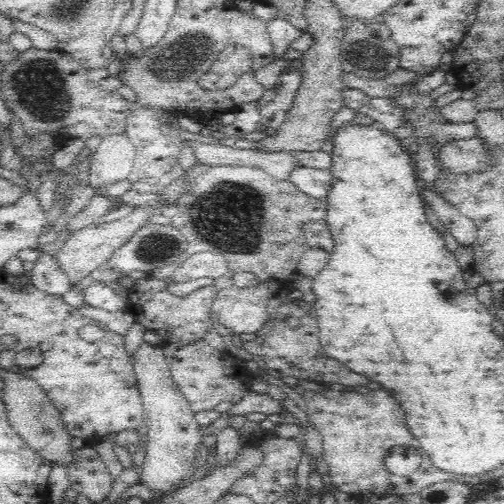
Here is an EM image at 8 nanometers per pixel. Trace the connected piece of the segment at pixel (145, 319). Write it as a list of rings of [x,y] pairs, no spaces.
[[[148,274],[140,284],[134,284],[130,292],[132,294],[125,309],[134,316],[135,322],[143,324],[148,331],[160,334],[165,343],[179,342],[189,345],[204,341],[206,332],[214,328],[214,322],[210,318],[217,296],[214,286],[199,288],[186,298],[177,298],[168,291],[166,283]]]

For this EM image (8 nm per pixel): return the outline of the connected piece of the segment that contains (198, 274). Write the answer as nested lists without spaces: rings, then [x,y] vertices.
[[[204,250],[190,256],[184,264],[180,264],[174,273],[176,282],[190,282],[198,278],[224,278],[229,271],[222,254]]]

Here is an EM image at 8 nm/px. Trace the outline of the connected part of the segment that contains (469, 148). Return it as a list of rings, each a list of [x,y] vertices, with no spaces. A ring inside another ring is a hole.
[[[480,137],[454,138],[436,154],[439,168],[454,175],[482,170],[489,166],[492,158]]]

